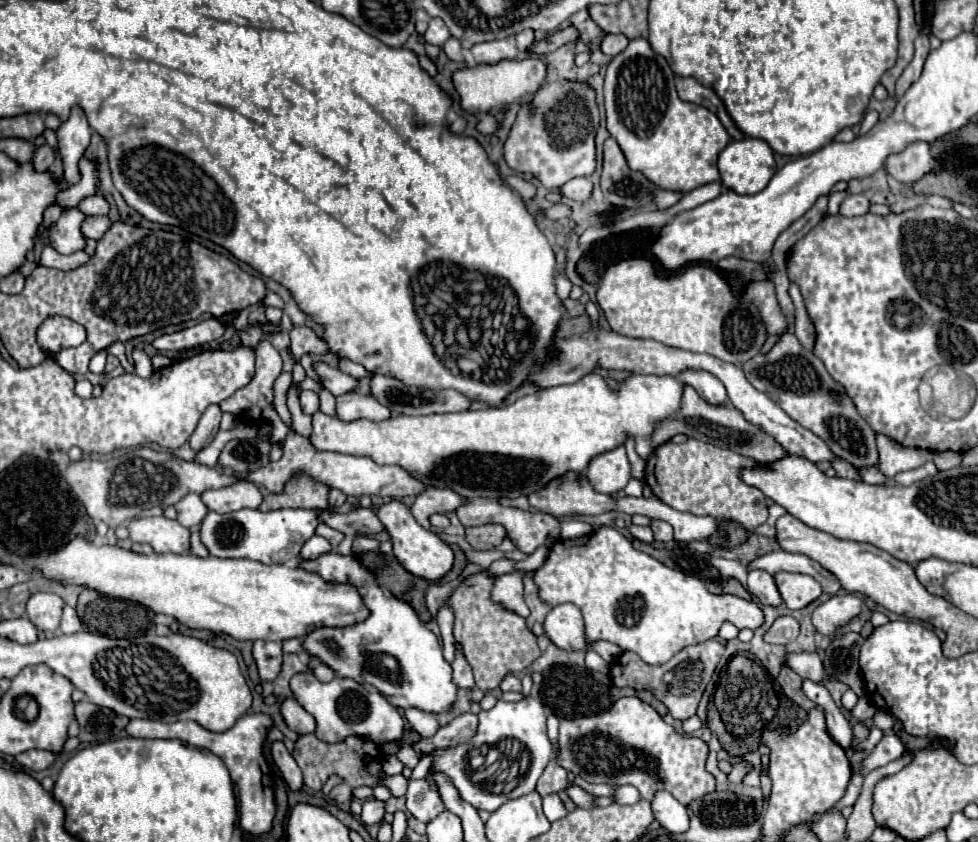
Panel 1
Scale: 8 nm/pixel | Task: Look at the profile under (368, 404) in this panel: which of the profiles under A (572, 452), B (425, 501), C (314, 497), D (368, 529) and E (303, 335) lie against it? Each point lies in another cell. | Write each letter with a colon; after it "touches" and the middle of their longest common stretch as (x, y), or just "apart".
A: touches (362, 418)
B: apart
C: apart
D: apart
E: apart

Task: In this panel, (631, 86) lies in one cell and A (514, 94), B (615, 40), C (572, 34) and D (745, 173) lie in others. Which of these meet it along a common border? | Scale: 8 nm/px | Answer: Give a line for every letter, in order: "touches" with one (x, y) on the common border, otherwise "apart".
A: apart
B: touches (622, 50)
C: apart
D: touches (717, 160)

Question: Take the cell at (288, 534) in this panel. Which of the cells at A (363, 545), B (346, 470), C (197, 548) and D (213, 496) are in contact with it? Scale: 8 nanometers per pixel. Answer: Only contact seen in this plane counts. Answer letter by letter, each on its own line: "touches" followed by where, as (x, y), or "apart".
A: apart
B: apart
C: touches (201, 540)
D: touches (232, 511)

